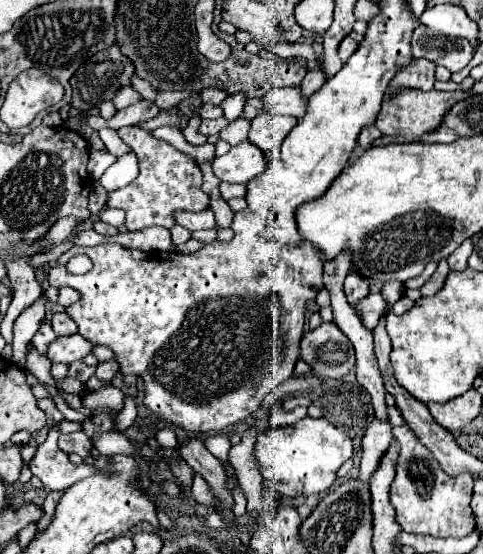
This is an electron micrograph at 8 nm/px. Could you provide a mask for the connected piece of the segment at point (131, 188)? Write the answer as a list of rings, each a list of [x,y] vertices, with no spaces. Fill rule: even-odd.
[[[123,127],[117,131],[119,137],[135,151],[139,159],[139,175],[127,187],[107,193],[105,207],[117,207],[127,213],[127,229],[137,231],[151,225],[173,227],[173,211],[205,211],[209,209],[209,195],[201,191],[201,169],[187,155],[173,145],[151,137],[147,131],[135,127]]]

